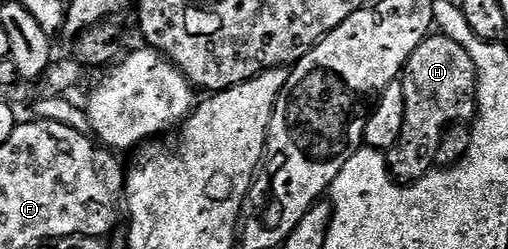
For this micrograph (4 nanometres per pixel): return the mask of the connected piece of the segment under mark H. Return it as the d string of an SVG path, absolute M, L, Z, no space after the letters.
M430 34L425 41L417 47L415 54L405 64L405 70L399 77L399 83L403 86L403 102L405 113L403 114L403 134L399 134L399 142L388 149L387 159L389 162L389 175L398 182L416 182L423 176L428 176L434 167L439 142L446 128L454 122L469 122L476 117L477 111L477 67L459 46L451 38L440 34Z

